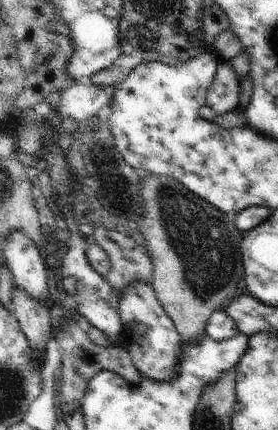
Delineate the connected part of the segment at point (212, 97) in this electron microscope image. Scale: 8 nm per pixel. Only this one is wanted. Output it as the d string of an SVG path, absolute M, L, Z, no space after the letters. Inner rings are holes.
M211 47L209 51L218 57L220 65L219 77L212 82L212 87L208 90L206 106L211 107L218 116L238 109L241 80L230 67L230 61L221 57L215 47Z

